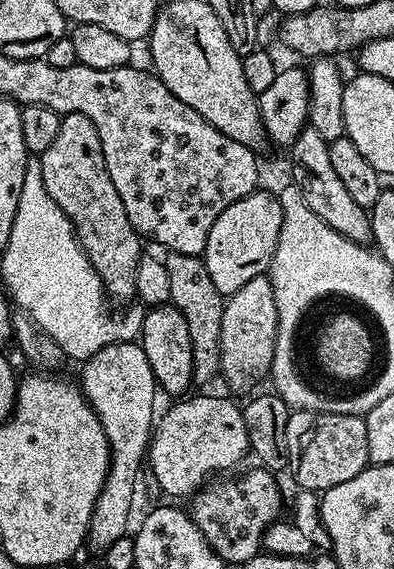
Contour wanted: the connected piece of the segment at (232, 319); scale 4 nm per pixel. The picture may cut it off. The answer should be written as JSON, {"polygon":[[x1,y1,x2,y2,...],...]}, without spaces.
{"polygon":[[265,274,247,280,243,288,225,298,223,324,219,328,219,348,221,349,220,377,233,390,245,390,252,382,264,379,271,368,275,356,275,336,277,335,277,309,275,292]]}

